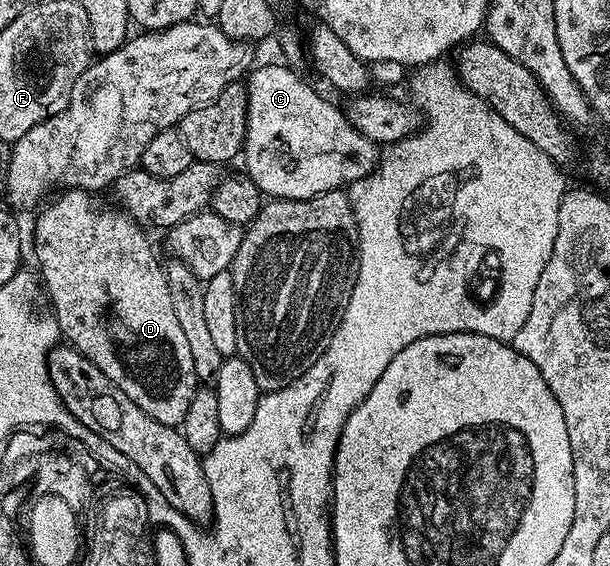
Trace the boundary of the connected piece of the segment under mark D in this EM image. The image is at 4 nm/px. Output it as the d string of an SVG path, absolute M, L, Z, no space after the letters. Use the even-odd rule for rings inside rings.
M67 189L58 192L36 214L33 253L37 256L36 268L43 289L49 292L49 301L53 304L52 316L57 318L62 338L91 359L91 363L95 363L95 367L99 367L99 371L103 371L103 375L107 375L107 379L111 379L111 383L115 383L135 407L143 407L143 411L159 423L179 427L199 382L190 345L175 316L175 303L171 303L171 287L165 278L162 262L157 262L142 226L120 208L108 209L93 197L96 196L84 189Z

